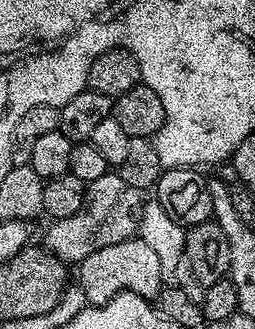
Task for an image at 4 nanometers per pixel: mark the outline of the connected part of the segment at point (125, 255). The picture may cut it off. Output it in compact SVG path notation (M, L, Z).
M139 236L122 243L114 243L110 247L102 247L94 251L94 255L86 255L86 259L78 262L78 269L78 284L86 295L88 305L105 305L119 293L133 293L149 299L160 296L162 278L158 258L154 256L154 250L145 241L141 241Z

